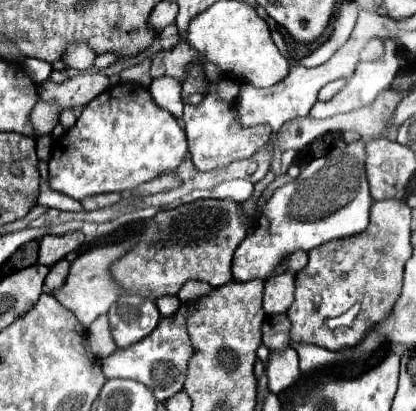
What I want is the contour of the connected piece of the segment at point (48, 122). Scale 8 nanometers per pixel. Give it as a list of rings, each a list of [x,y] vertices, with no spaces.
[[[36,103],[32,113],[30,113],[30,123],[34,133],[40,135],[50,135],[52,129],[56,127],[56,115],[60,115],[60,111],[56,111],[56,107],[52,107],[52,103]]]

